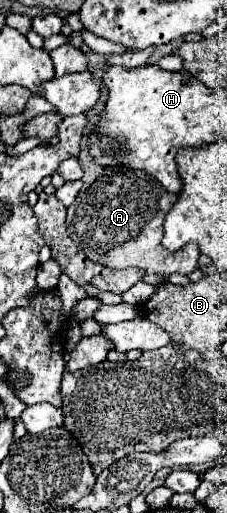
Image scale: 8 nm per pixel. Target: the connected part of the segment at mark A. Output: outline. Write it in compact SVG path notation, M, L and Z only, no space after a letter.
M108 167L86 191L78 193L76 201L68 207L68 235L92 261L110 269L136 267L148 273L190 275L194 269L198 269L200 253L172 253L160 245L162 223L176 199L178 195L168 193L160 181L144 171Z

